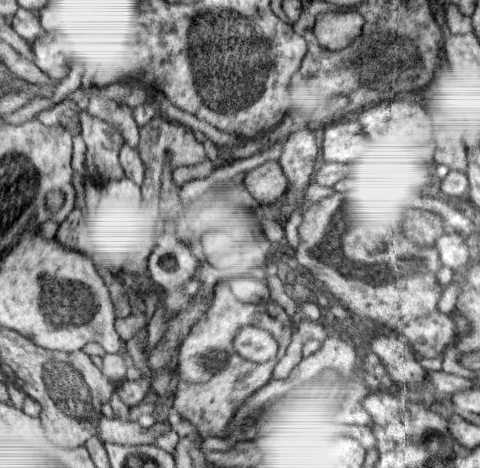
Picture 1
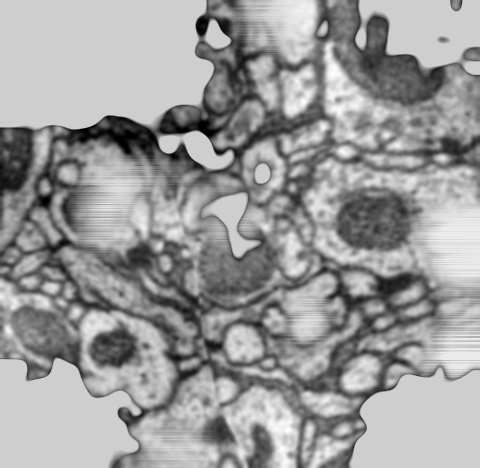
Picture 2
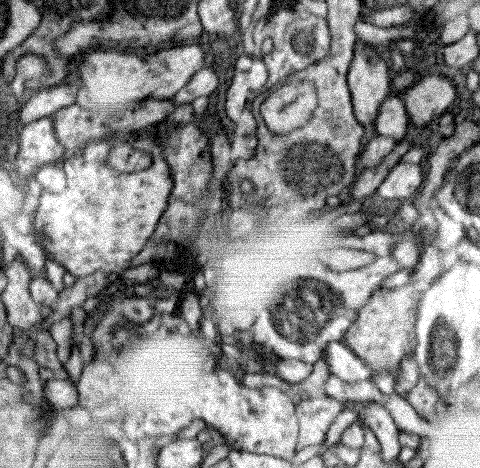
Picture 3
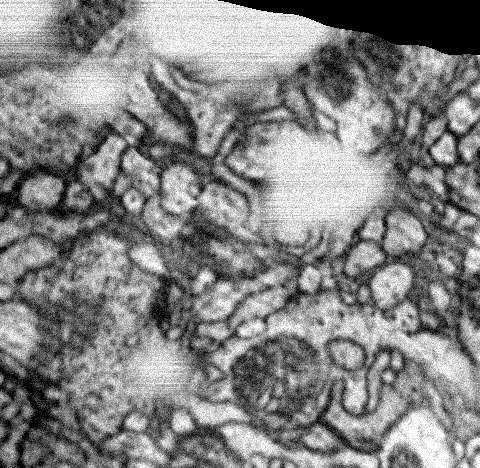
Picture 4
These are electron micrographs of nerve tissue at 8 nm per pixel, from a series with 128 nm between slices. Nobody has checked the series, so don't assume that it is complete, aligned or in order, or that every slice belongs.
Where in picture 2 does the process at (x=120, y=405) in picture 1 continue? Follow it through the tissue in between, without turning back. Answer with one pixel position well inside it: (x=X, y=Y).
(x=11, y=255)

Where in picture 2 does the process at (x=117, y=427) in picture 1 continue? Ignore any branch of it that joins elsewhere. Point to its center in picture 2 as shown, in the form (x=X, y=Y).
(x=20, y=153)

